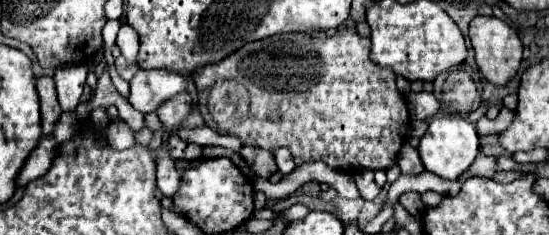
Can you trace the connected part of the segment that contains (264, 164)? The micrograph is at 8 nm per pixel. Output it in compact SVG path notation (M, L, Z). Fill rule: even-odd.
M244 146L240 150L240 154L244 156L244 160L250 164L250 168L262 176L262 178L270 178L274 172L278 172L274 154L270 150L262 150L262 148L254 148L254 146Z

